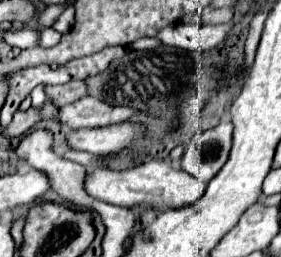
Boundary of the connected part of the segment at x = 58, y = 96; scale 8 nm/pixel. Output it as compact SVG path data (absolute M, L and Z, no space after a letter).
M70 80L66 84L44 86L46 100L54 106L64 106L76 102L80 96L86 96L86 86L82 80Z

